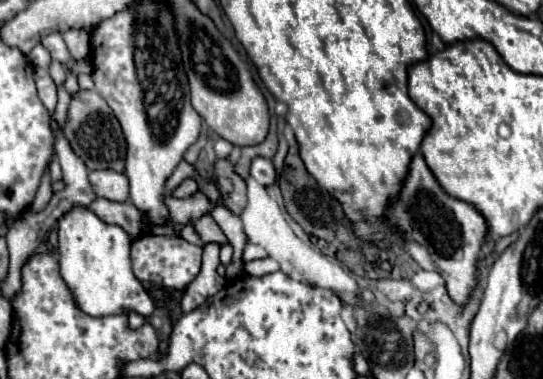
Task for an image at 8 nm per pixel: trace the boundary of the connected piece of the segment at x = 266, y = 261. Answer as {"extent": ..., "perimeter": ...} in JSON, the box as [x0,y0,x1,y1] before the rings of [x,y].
{"extent":[245,256,281,276],"perimeter":[[[267,256],[267,258],[261,258],[261,260],[251,260],[245,264],[245,272],[249,276],[263,276],[263,274],[269,274],[269,272],[277,272],[281,266],[275,258]]]}

